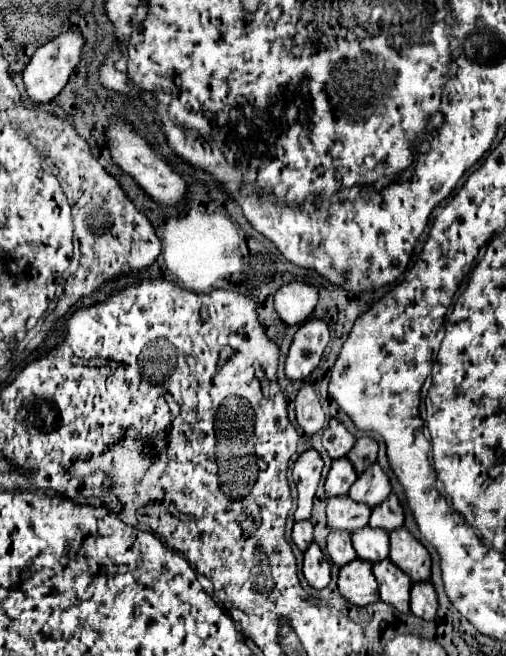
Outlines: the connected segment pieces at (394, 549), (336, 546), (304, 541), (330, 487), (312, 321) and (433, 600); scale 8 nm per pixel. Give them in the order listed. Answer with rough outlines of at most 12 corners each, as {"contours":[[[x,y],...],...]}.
{"contours":[[[406,526],[390,534],[390,560],[430,578],[430,554]],[[350,532],[328,534],[328,554],[344,566],[356,558]],[[296,522],[292,540],[306,550],[312,538],[312,524]],[[346,456],[332,460],[328,496],[348,494],[358,474]],[[308,318],[286,356],[286,376],[304,380],[330,340],[324,318]],[[414,584],[412,614],[434,620],[438,596],[434,584]]]}

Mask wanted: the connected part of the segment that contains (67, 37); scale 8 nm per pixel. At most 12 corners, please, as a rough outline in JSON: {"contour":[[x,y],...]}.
{"contour":[[80,32],[56,36],[24,68],[26,92],[50,102],[82,60]]}

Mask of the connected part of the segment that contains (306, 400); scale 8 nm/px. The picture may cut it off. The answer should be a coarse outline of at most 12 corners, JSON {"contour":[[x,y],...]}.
{"contour":[[310,380],[300,386],[294,406],[296,422],[312,436],[324,426]]}

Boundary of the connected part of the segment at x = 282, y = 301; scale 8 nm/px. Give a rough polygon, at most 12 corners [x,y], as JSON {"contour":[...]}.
{"contour":[[304,282],[282,286],[274,308],[286,324],[304,322],[318,290]]}

